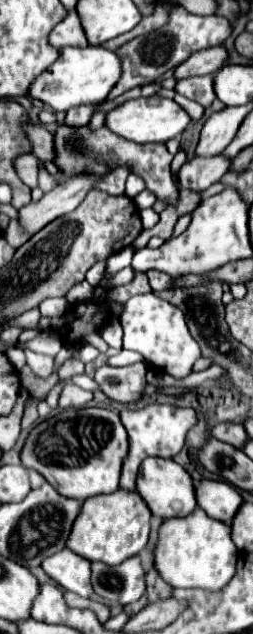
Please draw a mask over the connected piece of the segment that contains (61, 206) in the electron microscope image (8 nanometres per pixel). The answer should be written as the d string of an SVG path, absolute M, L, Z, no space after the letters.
M79 175L79 179L65 179L53 191L45 193L41 201L19 209L21 227L35 235L53 219L77 209L85 195L95 187L95 183L99 183L99 179L87 179L87 175Z

